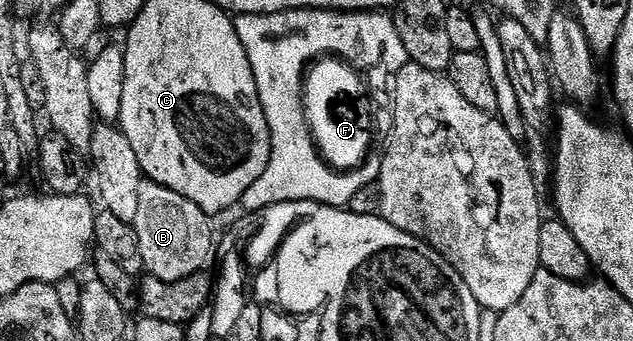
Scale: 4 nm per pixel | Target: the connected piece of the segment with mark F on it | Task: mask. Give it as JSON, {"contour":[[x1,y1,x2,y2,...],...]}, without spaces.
{"contour":[[312,53,305,60,305,72,299,76,299,114,303,114,303,126,309,131,314,159,320,161,323,170,332,176,348,175,351,170,363,165,371,146,371,102,367,99,367,90,359,79,359,70,347,66,341,60,325,60,325,56]]}

